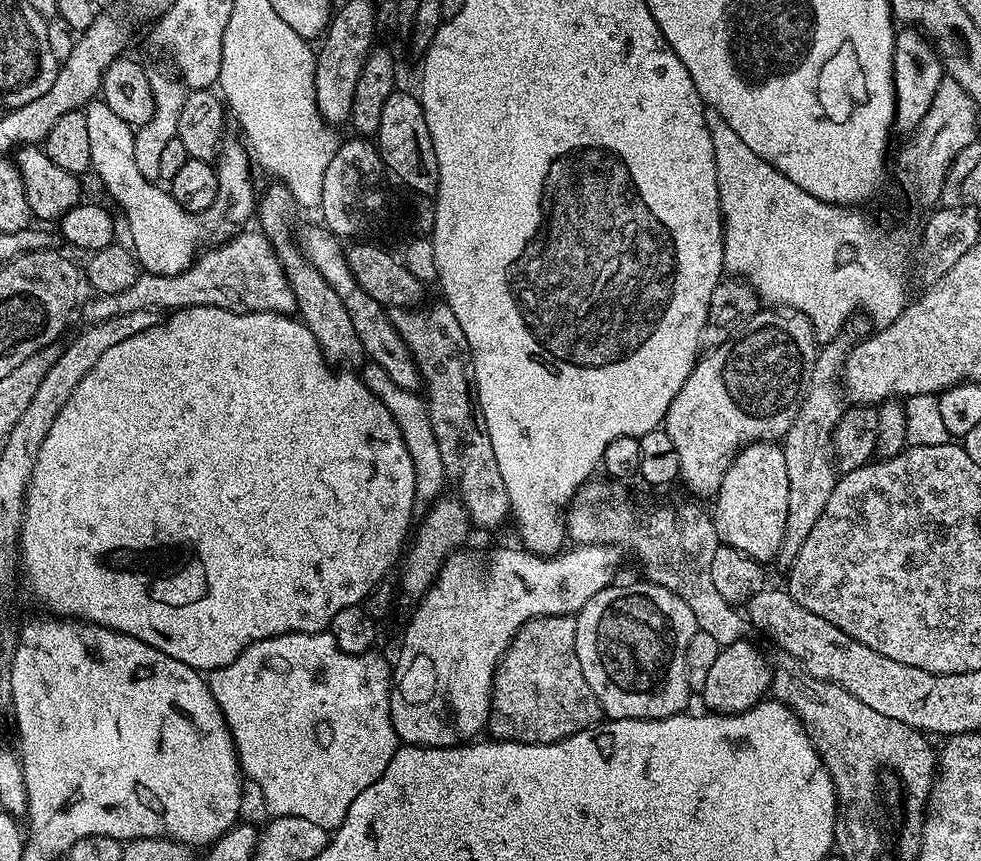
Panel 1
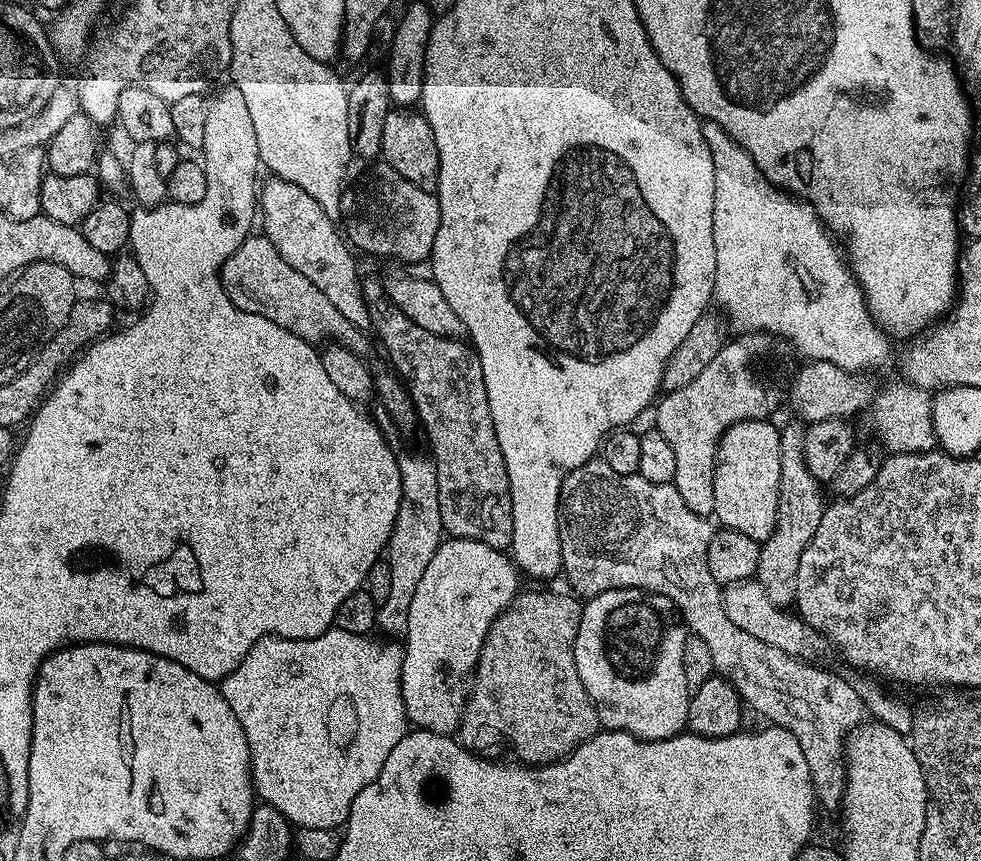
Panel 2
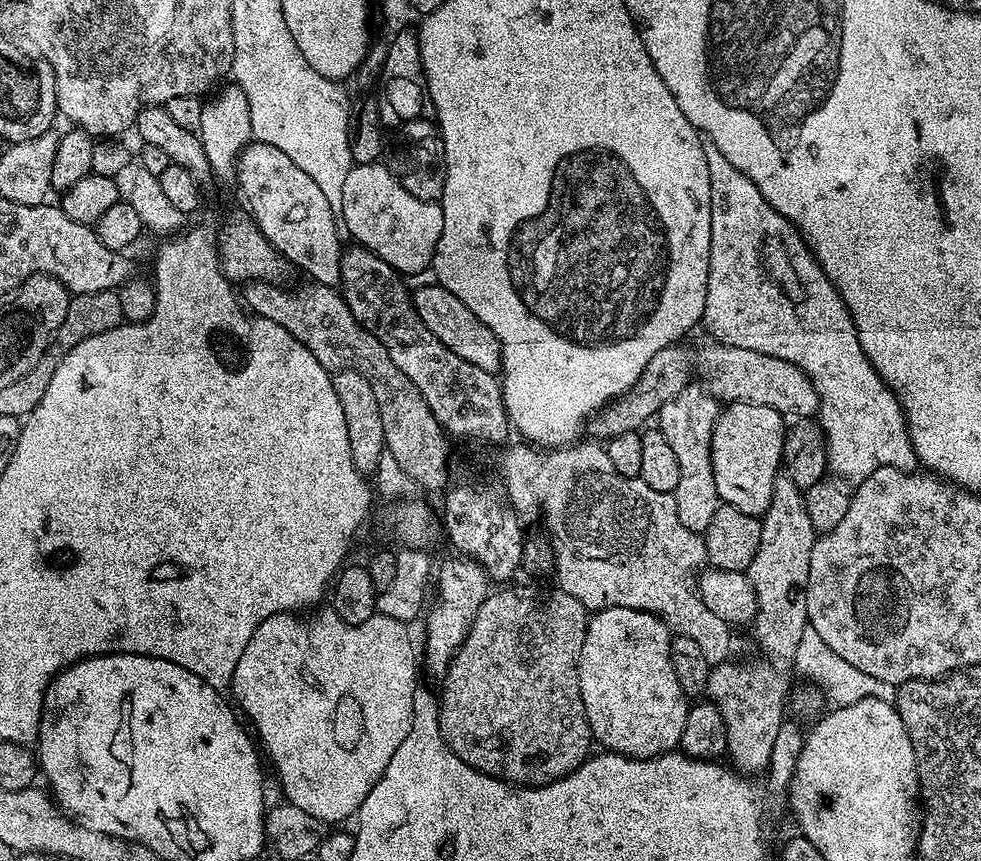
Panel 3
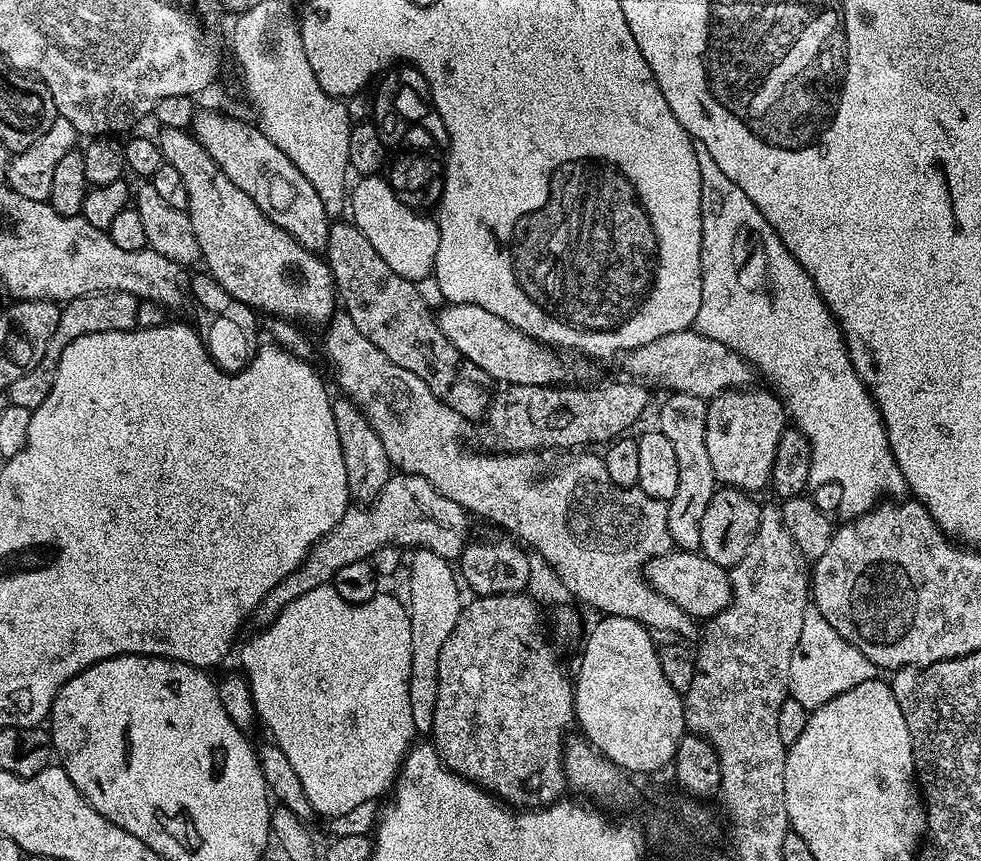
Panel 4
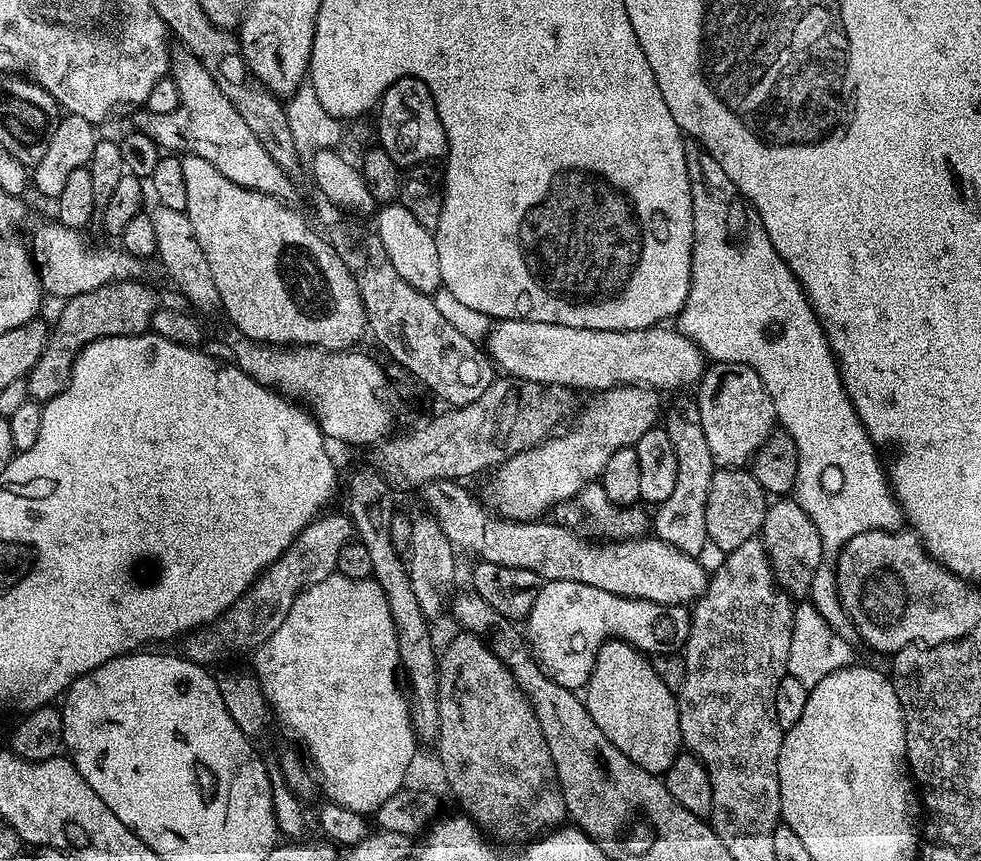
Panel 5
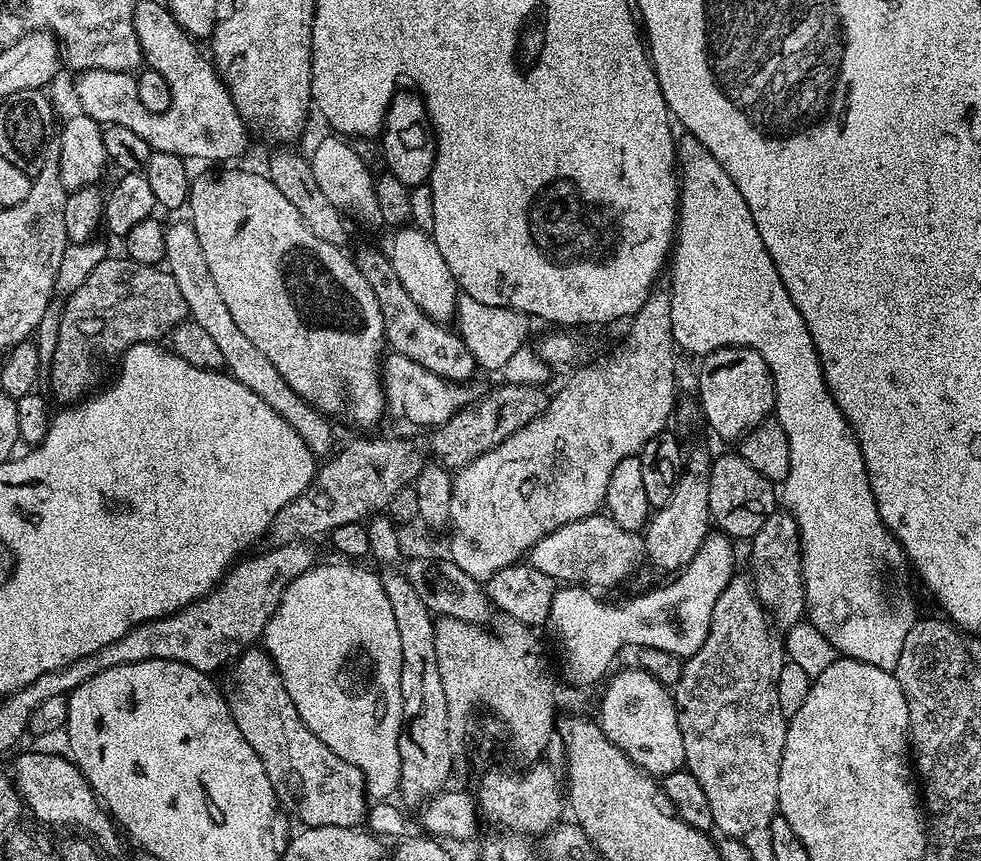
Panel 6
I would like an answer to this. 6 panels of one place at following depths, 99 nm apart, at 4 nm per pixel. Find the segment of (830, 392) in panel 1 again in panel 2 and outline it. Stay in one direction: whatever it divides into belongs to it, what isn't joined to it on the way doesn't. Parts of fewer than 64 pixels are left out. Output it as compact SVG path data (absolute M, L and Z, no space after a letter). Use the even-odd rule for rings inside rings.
M800 422L783 425L780 428L780 453L782 454L782 474L778 478L778 518L774 526L774 534L760 545L758 570L755 579L766 590L772 602L781 606L792 606L796 603L798 590L798 562L802 562L802 550L814 538L814 530L818 530L818 522L822 522L822 514L826 507L826 499L820 493L821 481L806 470L804 457L804 429Z

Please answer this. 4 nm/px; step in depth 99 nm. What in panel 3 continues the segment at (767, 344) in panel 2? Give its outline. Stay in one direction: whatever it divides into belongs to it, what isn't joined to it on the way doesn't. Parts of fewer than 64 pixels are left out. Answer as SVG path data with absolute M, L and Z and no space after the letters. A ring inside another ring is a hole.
M690 382L684 387L682 394L670 398L670 402L666 402L666 406L662 406L658 414L659 430L666 434L666 442L670 442L670 447L678 457L679 477L674 493L678 519L685 524L686 530L701 534L706 530L706 526L710 526L710 518L714 518L721 505L712 473L712 431L714 422L720 416L721 407L721 401L715 400L707 388Z

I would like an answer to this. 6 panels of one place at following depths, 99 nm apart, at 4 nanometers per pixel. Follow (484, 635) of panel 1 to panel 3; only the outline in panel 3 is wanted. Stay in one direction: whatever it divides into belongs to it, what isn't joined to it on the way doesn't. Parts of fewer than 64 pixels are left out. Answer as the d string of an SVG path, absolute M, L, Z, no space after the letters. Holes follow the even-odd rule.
M455 558L456 560L448 560L440 568L434 576L434 590L436 586L436 601L429 603L426 608L424 620L424 652L422 648L422 656L428 659L428 668L437 674L443 673L448 667L448 663L454 658L454 654L462 646L462 642L466 638L468 628L472 625L474 614L478 610L478 606L482 606L482 602L488 597L490 591L490 581L488 575L482 570L482 566L478 566L467 558Z

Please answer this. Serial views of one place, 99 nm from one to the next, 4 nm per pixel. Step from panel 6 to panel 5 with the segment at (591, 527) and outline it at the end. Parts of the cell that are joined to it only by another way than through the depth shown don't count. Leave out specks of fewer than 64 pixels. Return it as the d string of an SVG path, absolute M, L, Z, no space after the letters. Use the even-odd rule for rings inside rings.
M455 480L433 482L423 489L424 500L428 503L427 511L442 526L453 549L473 548L480 555L481 561L498 566L530 570L538 574L544 582L549 580L586 582L586 586L598 586L598 590L604 590L615 596L627 596L629 600L649 600L650 602L688 606L699 600L700 595L708 589L709 569L704 569L697 557L670 546L655 535L645 534L639 538L597 542L595 539L581 536L578 532L571 532L563 524L555 522L544 524L545 522L505 520L489 511L483 503L480 505L464 487L463 483Z

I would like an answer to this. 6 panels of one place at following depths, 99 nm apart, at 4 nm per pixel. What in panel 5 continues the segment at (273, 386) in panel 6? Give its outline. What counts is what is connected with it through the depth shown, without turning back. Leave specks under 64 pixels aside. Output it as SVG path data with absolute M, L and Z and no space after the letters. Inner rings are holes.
M156 204L150 215L154 226L154 242L156 243L155 259L160 260L164 272L176 283L176 288L196 308L204 312L217 311L220 308L218 286L214 286L214 278L210 274L210 265L206 262L206 254L202 254L202 246L198 246L198 238L194 238L194 226L190 226L187 212L170 210L170 206Z

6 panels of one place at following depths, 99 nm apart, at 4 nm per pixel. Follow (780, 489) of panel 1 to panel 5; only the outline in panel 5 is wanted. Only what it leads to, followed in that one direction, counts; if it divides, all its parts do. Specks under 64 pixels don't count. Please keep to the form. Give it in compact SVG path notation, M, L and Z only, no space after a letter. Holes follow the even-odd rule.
M712 362L705 367L696 390L694 399L698 414L702 414L702 431L710 445L712 461L717 468L744 468L778 424L774 402L770 402L762 378L745 364Z

